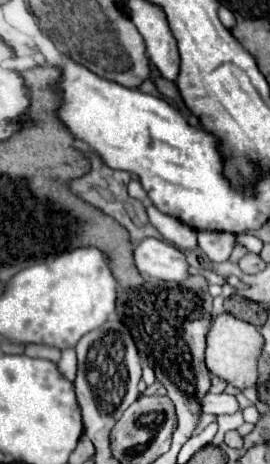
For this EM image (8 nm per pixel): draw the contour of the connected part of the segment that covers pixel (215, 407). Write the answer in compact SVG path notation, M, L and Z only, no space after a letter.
M208 393L204 399L202 399L202 413L212 413L212 415L230 415L230 413L236 413L240 411L240 405L238 405L238 399L234 395L228 395L228 393Z

